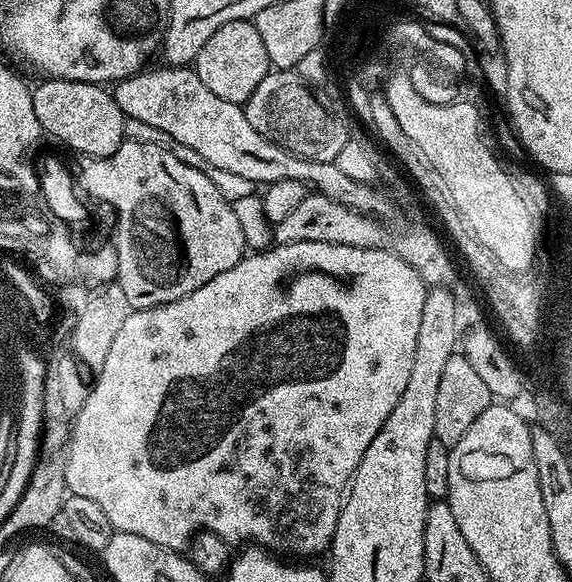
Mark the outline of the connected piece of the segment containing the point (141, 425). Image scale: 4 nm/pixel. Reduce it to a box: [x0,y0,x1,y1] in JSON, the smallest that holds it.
[65,242,429,560]

